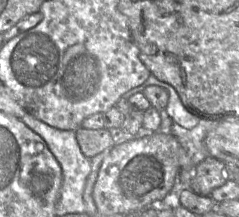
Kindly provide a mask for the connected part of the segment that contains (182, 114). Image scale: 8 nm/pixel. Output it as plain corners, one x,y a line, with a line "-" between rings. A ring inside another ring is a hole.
152,74
143,84
129,90
122,97
128,100
132,95
140,92
142,93
147,86
151,85
163,87
168,91
169,100
164,110
172,118
174,123
187,129
192,129
198,125
201,125
200,119
189,112
189,110
184,106
175,88
173,88
173,86
171,86
169,83
158,80

